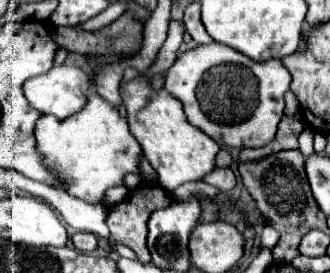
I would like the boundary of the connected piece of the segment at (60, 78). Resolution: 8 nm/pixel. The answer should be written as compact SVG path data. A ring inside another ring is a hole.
M53 66L49 72L29 78L23 84L23 92L35 110L63 120L83 108L87 86L89 76L81 68Z

